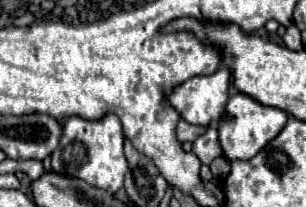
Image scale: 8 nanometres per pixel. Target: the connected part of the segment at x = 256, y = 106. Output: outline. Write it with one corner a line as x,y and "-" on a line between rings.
234,95
228,99
226,103
226,111
224,111
224,119
220,119
218,123
218,133
220,133
220,147
226,159
234,161
250,161
250,157
254,157
268,141
272,141
282,127
286,125
288,115
280,109
274,107
266,107
260,105
258,101
250,99
248,95

